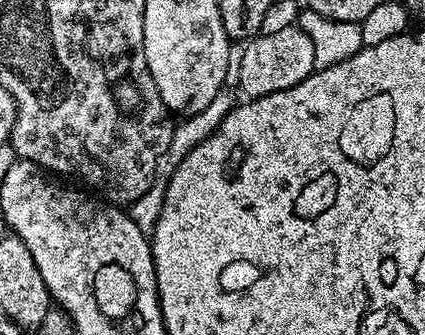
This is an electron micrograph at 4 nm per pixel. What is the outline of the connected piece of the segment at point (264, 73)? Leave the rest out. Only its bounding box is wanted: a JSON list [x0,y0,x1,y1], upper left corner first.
[239,26,316,98]

